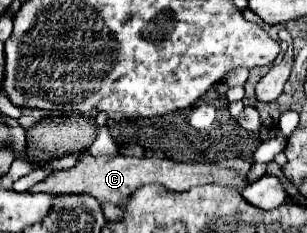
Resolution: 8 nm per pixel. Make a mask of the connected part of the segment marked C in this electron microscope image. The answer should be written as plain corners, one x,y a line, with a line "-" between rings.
85,155
75,167
71,169
63,169
53,173
47,181
35,185
31,189
31,193
37,191
45,191
45,193
89,193
93,197
97,197
101,203
111,203
111,205
119,205
125,207
125,203
129,201
129,197
141,189
147,183
157,183
161,187
165,187
167,191
187,191
193,185
203,185
203,183
219,183
219,185
229,185
235,189
245,189
247,181
243,177
237,175
237,171
221,167
219,163
177,163
171,159
159,159
159,157
123,157
123,155
103,155
103,157
93,157
93,155

